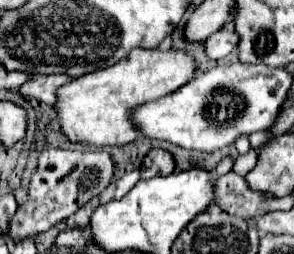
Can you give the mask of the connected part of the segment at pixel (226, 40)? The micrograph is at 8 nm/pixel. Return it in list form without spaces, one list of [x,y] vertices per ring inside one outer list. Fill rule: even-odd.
[[[226,26],[220,28],[216,34],[212,34],[206,42],[204,42],[204,50],[206,50],[206,56],[210,60],[220,60],[220,58],[226,58],[228,54],[232,54],[236,50],[236,42],[238,42],[238,34]]]

